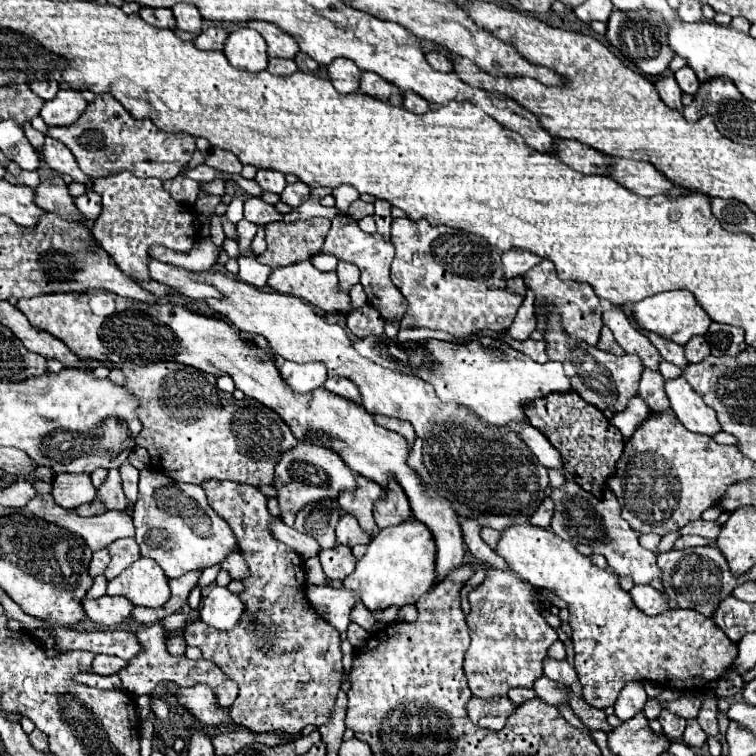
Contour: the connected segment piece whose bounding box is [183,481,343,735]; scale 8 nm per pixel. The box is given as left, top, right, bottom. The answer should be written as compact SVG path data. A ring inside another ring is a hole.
M205 481L201 487L205 489L213 511L229 523L237 539L239 551L249 567L249 575L241 579L245 589L239 593L239 597L245 603L245 611L237 621L237 627L229 631L217 631L215 627L201 625L201 621L193 621L183 631L187 645L199 647L203 659L211 659L229 679L233 679L239 685L239 697L229 709L229 715L237 725L255 733L269 733L281 729L291 735L297 735L309 723L311 725L329 723L331 713L335 709L335 693L339 693L339 679L343 671L339 649L341 639L337 629L333 629L325 619L315 615L303 593L305 589L303 557L297 551L283 545L281 541L273 539L271 523L275 517L269 513L267 499L257 487L235 481Z

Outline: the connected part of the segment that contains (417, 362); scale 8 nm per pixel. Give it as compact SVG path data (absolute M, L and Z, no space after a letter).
M351 335L351 341L361 355L373 359L375 363L395 369L399 373L417 375L435 387L441 401L455 401L469 407L487 425L503 427L509 421L527 421L525 403L545 397L549 393L571 391L569 377L565 375L561 363L547 361L545 365L533 361L525 353L509 347L501 339L479 337L469 343L449 343L439 339L427 341L407 341L401 343L397 337L389 339L385 335L371 335L359 339Z

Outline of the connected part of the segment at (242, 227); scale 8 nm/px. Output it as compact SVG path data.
M243 219L243 221L239 221L235 227L237 227L237 233L239 233L239 241L237 241L237 243L239 243L241 255L253 255L253 253L249 251L249 245L251 245L255 233L257 233L257 225L255 225L255 223L249 223L247 219Z

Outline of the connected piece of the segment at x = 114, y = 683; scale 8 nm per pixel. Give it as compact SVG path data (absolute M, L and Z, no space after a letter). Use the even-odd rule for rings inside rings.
M91 673L91 681L89 681L89 685L99 687L99 689L121 689L121 679L119 679L119 675L99 677L99 675Z

